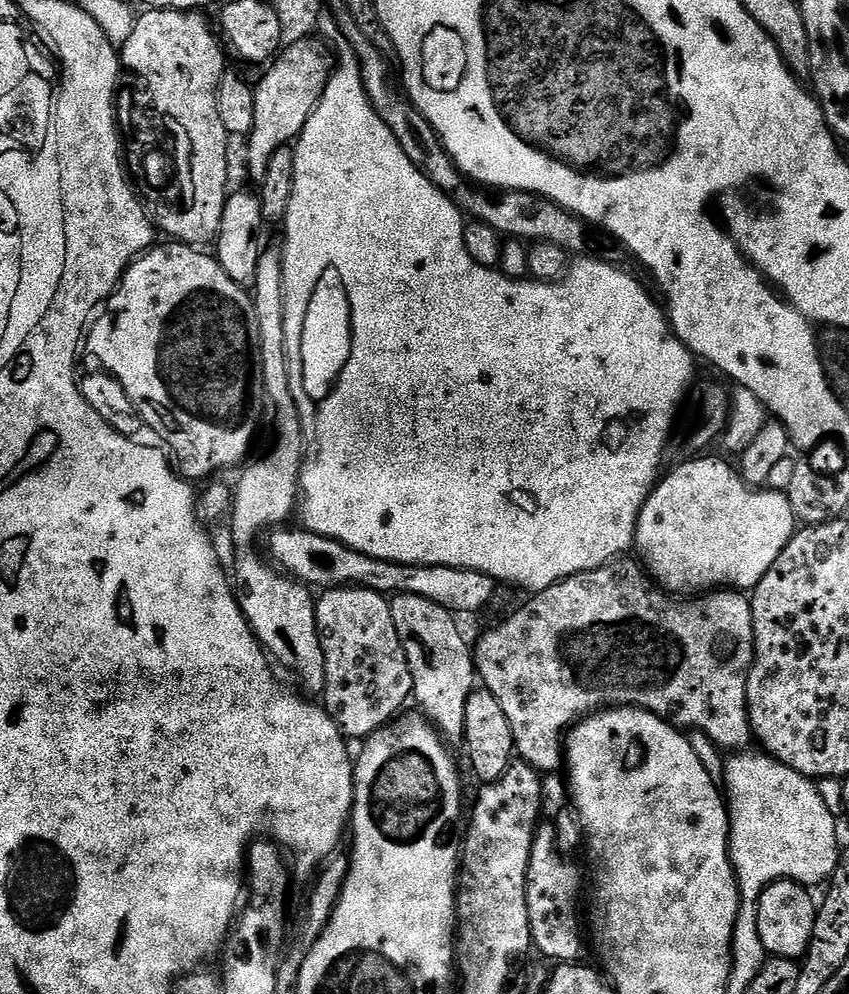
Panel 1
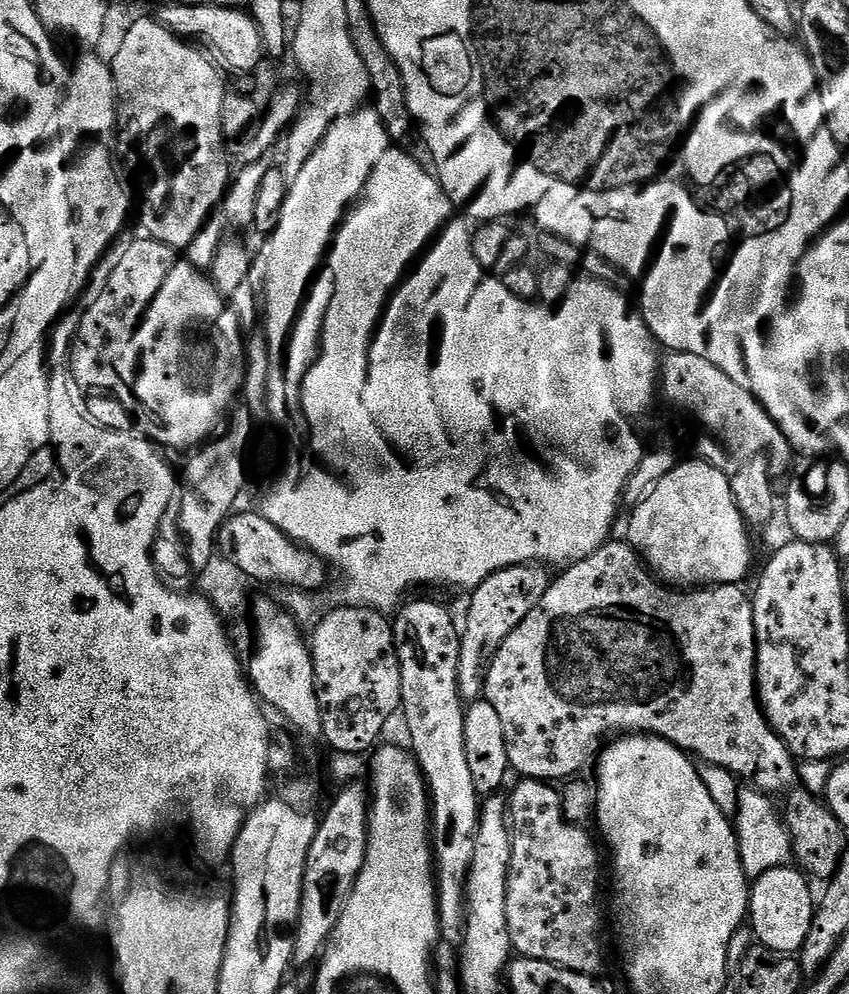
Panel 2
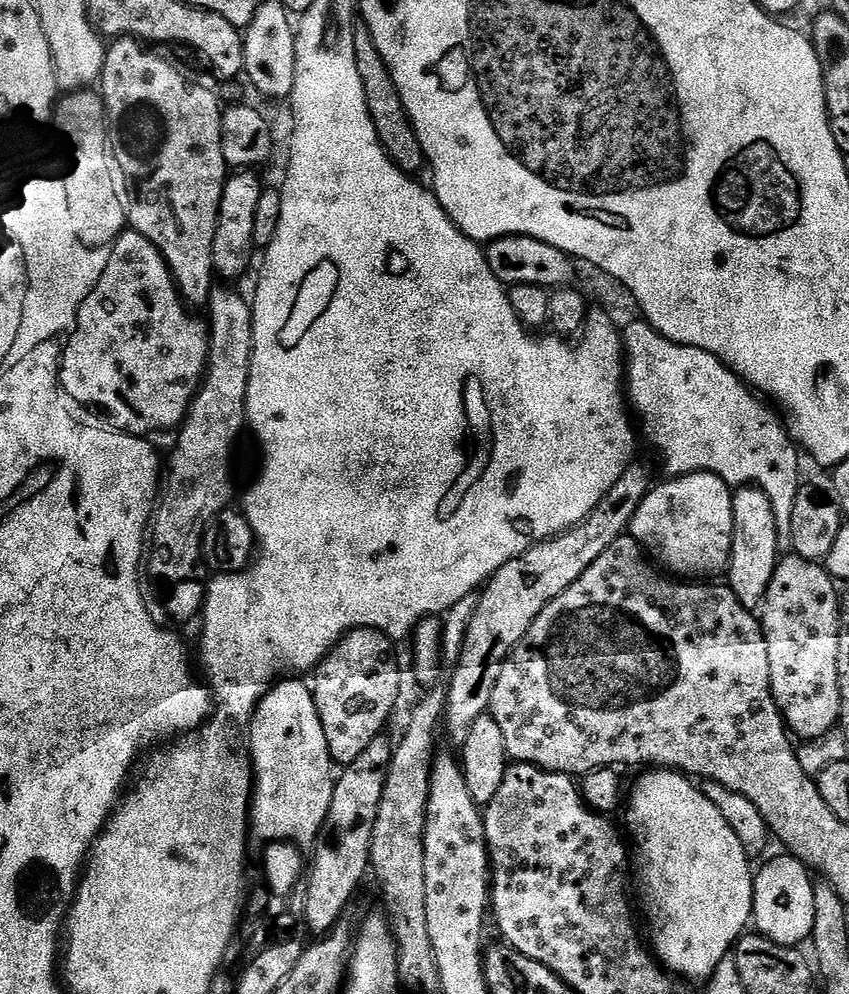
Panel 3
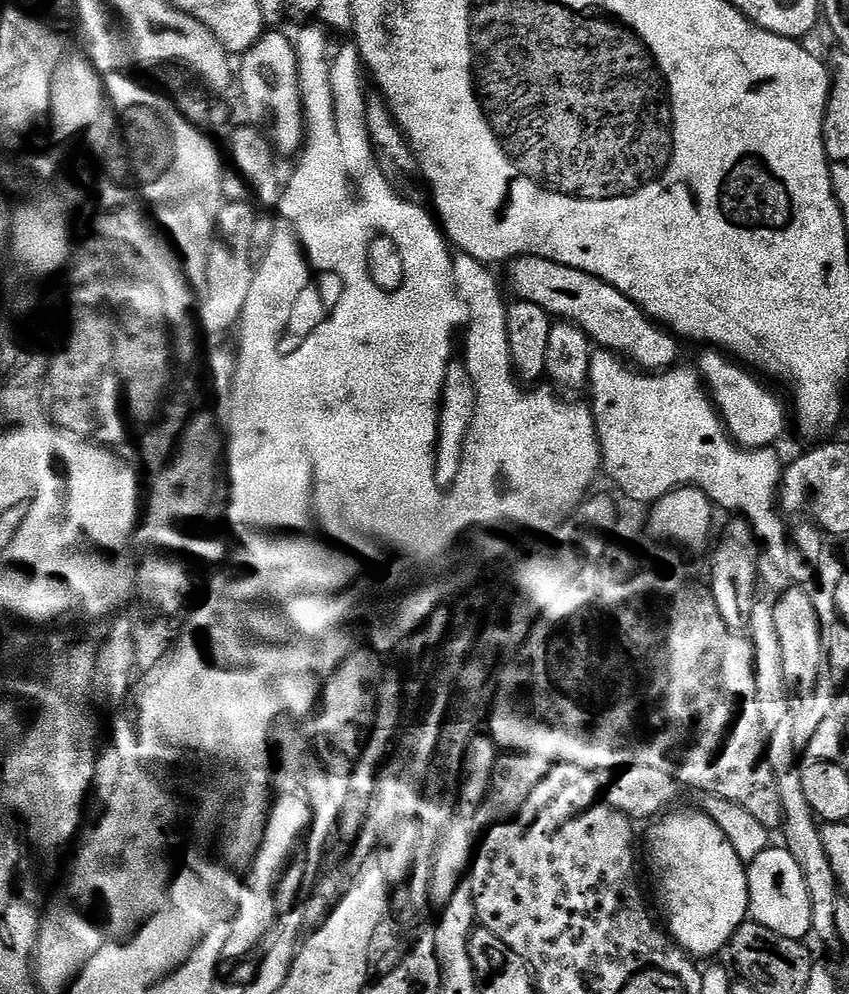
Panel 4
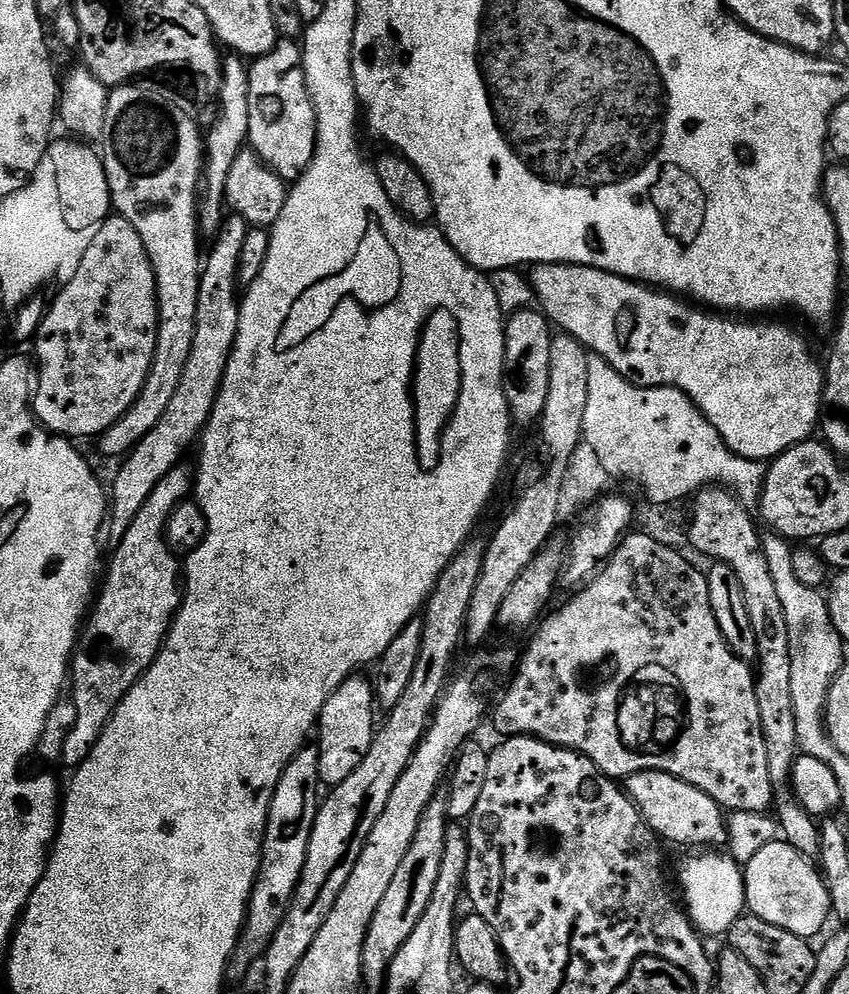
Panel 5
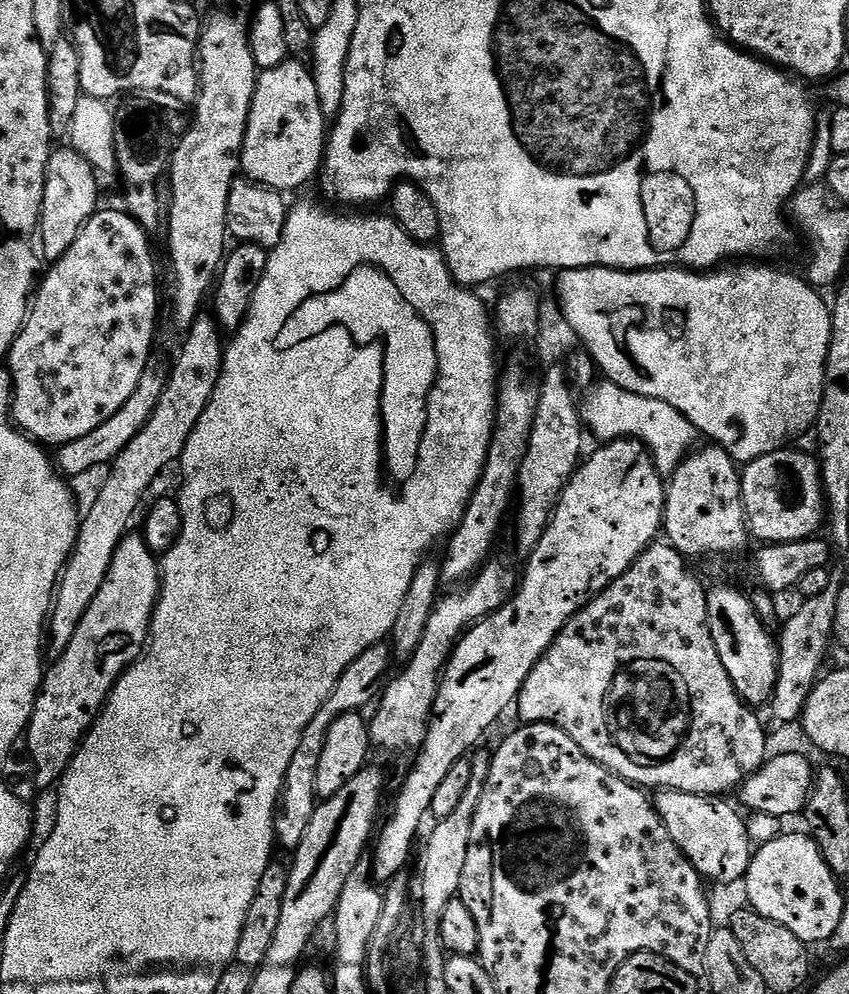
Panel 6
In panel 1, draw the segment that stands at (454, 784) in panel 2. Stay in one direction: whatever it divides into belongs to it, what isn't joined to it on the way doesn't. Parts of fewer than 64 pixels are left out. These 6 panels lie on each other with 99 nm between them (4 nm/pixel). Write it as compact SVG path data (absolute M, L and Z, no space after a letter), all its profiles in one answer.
M396 594L390 600L394 630L398 630L400 645L406 650L406 658L412 675L412 696L414 704L421 708L423 719L427 720L449 745L459 745L464 739L466 726L466 698L477 687L478 673L473 649L464 641L460 628L456 625L457 617L447 612L442 606L430 602L426 598Z

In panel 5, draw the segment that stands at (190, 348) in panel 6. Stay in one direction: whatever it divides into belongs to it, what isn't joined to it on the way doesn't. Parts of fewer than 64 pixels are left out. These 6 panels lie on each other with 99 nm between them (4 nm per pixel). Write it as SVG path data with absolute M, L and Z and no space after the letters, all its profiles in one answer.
M229 215L211 241L212 253L209 256L207 253L200 274L194 350L190 350L190 362L186 362L182 383L174 394L174 402L170 402L166 414L162 414L162 422L158 422L158 426L154 426L154 430L142 438L140 445L128 453L112 488L110 484L110 528L112 524L113 541L120 541L126 534L130 522L134 522L138 510L142 510L146 498L150 498L158 482L162 482L162 478L166 478L166 474L170 474L170 470L177 468L183 461L180 459L184 451L201 439L208 419L212 416L220 389L224 386L226 366L230 362L238 334L241 301L238 292L236 296L236 288L242 245L246 242L249 227L241 216Z

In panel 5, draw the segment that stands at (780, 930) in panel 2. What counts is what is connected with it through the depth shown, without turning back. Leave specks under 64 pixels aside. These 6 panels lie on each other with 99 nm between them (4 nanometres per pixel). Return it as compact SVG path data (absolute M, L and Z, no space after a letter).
M774 839L770 842L770 846L758 850L758 854L754 854L754 858L750 858L750 862L743 865L742 871L744 899L747 911L751 915L762 918L790 934L805 938L813 938L812 936L818 935L827 926L832 916L832 899L828 893L828 887L824 885L821 869L809 857L794 850L794 846L790 846L783 839Z

